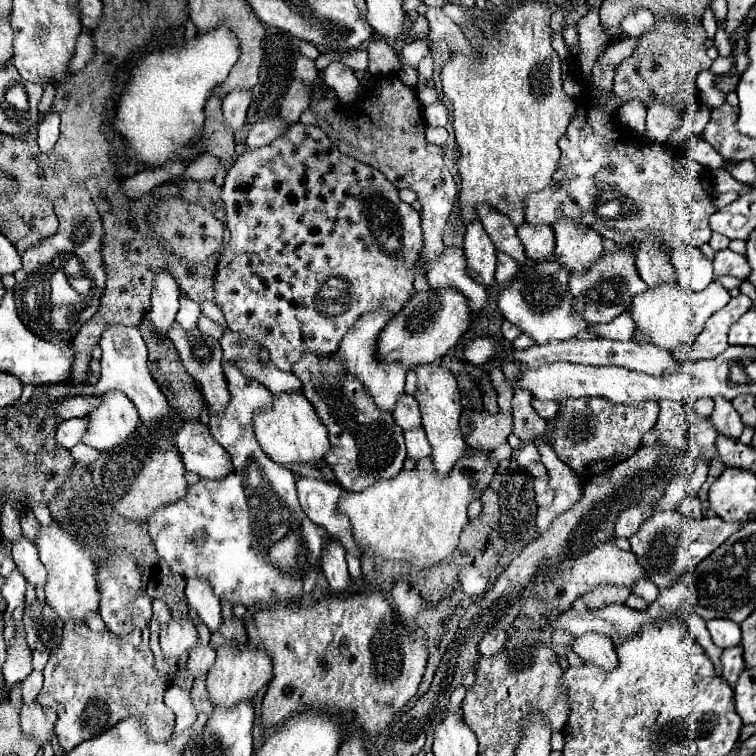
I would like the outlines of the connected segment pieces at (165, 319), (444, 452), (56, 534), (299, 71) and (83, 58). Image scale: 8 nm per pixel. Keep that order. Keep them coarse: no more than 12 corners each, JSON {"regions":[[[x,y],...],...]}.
{"regions":[[[160,271],[152,287],[150,321],[166,337],[178,313],[172,273]],[[438,363],[416,365],[414,399],[448,473],[464,455],[456,377]],[[56,521],[36,547],[62,621],[98,611],[88,551]],[[300,55],[294,75],[304,83],[318,77],[314,59]],[[80,33],[68,71],[80,71],[92,59],[92,37]]]}

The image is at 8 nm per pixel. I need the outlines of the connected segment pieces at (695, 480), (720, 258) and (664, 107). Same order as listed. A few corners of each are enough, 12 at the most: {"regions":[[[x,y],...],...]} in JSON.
{"regions":[[[700,459],[690,476],[696,492],[706,481],[710,462]],[[730,249],[716,251],[714,275],[746,279],[746,257]],[[668,103],[648,107],[648,141],[664,143],[682,117]]]}

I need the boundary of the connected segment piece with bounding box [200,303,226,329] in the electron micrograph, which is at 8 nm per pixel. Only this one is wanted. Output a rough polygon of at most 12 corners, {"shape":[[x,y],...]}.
{"shape":[[200,303],[202,313],[226,329],[222,311],[214,303]]}

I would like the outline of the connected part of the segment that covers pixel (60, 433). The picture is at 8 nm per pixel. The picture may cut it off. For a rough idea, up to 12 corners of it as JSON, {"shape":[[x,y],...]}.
{"shape":[[86,419],[62,421],[56,443],[70,449],[80,443]]}

